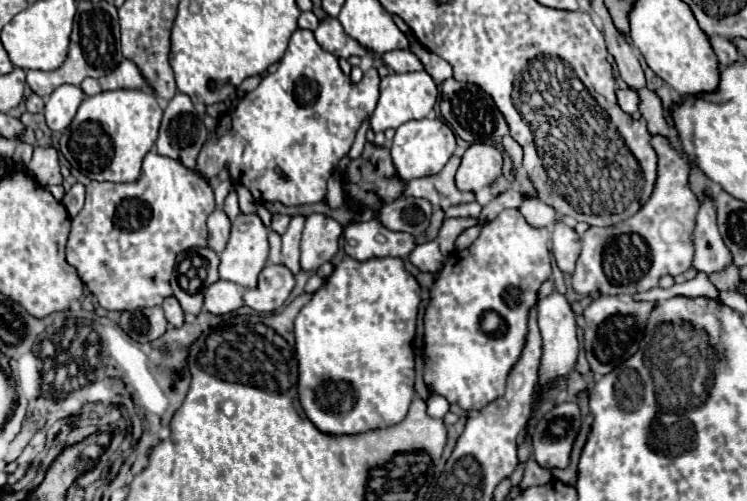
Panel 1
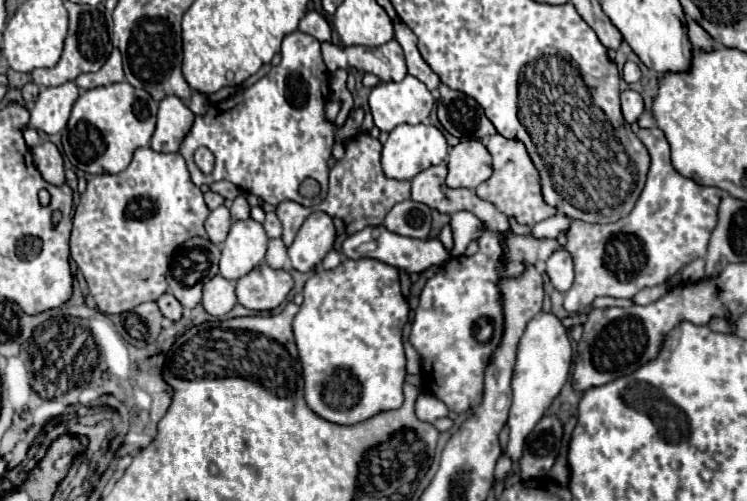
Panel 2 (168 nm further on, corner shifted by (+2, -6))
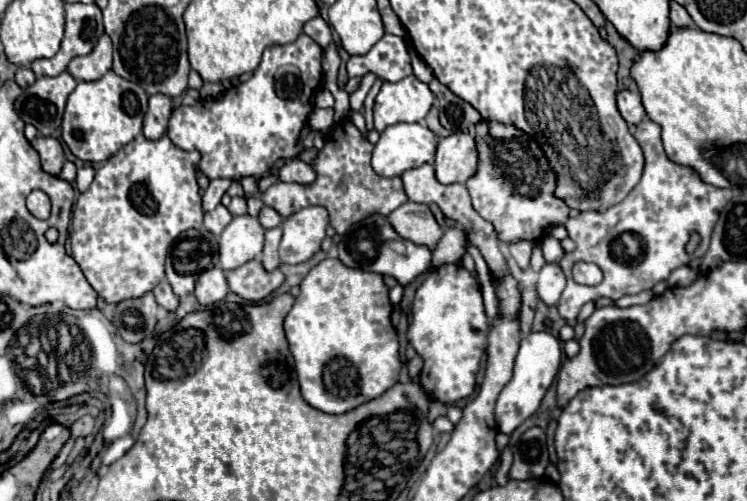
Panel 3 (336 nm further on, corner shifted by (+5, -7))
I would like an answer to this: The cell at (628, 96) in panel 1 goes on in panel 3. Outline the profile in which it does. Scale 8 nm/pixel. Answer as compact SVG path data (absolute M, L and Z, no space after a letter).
M622 90L616 94L616 98L618 98L618 110L628 124L638 124L646 116L644 106L642 106L642 98L638 92Z

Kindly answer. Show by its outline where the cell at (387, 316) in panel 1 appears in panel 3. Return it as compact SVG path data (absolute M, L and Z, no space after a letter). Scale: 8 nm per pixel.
M326 258L322 260L318 266L314 266L306 278L300 282L300 294L296 298L296 304L294 308L288 312L286 316L286 322L284 322L284 330L286 330L286 338L288 338L288 344L290 344L290 352L294 356L294 362L296 362L296 372L298 372L298 382L300 382L300 388L302 388L302 396L304 400L320 410L320 412L326 412L326 414L346 414L374 398L380 398L388 388L392 388L396 382L398 382L398 374L400 374L400 346L398 346L398 336L396 336L396 330L392 326L392 302L388 298L388 286L384 284L382 276L376 274L376 272L366 272L366 270L358 270L358 268L348 268L344 266L338 258Z

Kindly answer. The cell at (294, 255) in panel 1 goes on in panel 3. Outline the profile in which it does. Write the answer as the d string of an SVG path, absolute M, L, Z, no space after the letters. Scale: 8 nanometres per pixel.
M344 120L326 138L326 146L320 150L320 156L314 164L318 172L318 180L308 188L300 184L276 182L264 192L262 202L274 208L282 218L290 218L292 214L308 206L322 206L330 212L332 226L340 236L344 236L354 224L362 222L372 214L388 216L392 210L402 206L408 198L400 178L382 178L372 170L370 166L372 150L374 146L370 144L370 140L366 140L350 120Z

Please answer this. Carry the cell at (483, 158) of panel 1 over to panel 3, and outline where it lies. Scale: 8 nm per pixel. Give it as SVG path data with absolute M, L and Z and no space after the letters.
M464 132L438 140L436 178L440 184L466 184L478 172L478 150L474 138Z

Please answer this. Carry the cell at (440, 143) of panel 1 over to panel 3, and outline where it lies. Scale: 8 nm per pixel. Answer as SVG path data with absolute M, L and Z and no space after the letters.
M396 124L396 126L388 126L388 130L384 130L380 134L378 144L374 146L374 154L372 154L372 168L376 174L380 176L402 176L406 170L418 168L422 164L432 164L434 156L436 156L436 148L438 148L438 138L436 134L422 124Z

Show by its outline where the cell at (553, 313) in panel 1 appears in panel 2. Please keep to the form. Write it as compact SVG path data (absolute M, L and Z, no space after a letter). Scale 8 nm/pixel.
M553 313L535 315L529 321L529 325L519 341L517 359L515 359L515 377L511 381L513 405L509 409L509 419L507 419L509 445L507 445L505 453L513 461L521 459L525 437L531 433L531 429L537 425L537 421L545 415L551 401L559 395L561 387L570 378L571 363L573 363L573 349L569 329L563 327L563 323Z

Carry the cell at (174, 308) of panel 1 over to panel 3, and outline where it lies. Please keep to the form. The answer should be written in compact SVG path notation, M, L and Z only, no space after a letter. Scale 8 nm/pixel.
M166 280L160 282L160 284L154 288L154 296L156 296L156 302L158 302L164 310L176 312L176 308L178 308L178 298L176 298L176 294L172 292L172 288L170 288L170 284L168 284Z

